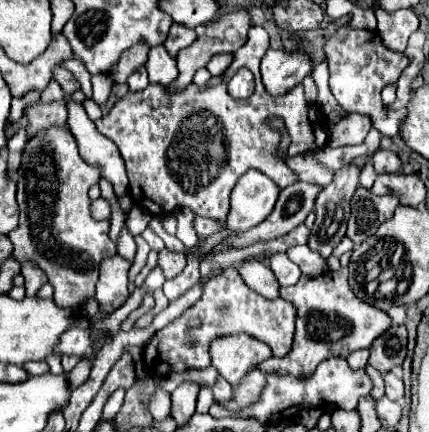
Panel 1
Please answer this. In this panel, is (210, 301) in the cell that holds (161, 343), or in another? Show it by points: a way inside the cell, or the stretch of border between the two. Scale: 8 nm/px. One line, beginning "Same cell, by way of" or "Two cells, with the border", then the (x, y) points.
Same cell, by way of (180, 327)

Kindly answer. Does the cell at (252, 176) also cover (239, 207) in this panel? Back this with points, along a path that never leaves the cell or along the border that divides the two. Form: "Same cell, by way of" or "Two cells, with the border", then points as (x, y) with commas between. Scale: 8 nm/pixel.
Same cell, by way of (242, 191)

